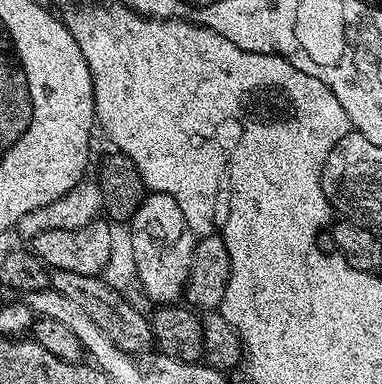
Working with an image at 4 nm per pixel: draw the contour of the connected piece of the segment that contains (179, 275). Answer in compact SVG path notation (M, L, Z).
M148 193L132 216L129 229L135 270L139 273L144 292L155 304L174 303L184 293L197 241L187 226L185 216L181 216L181 208L177 208L177 202L168 194Z

